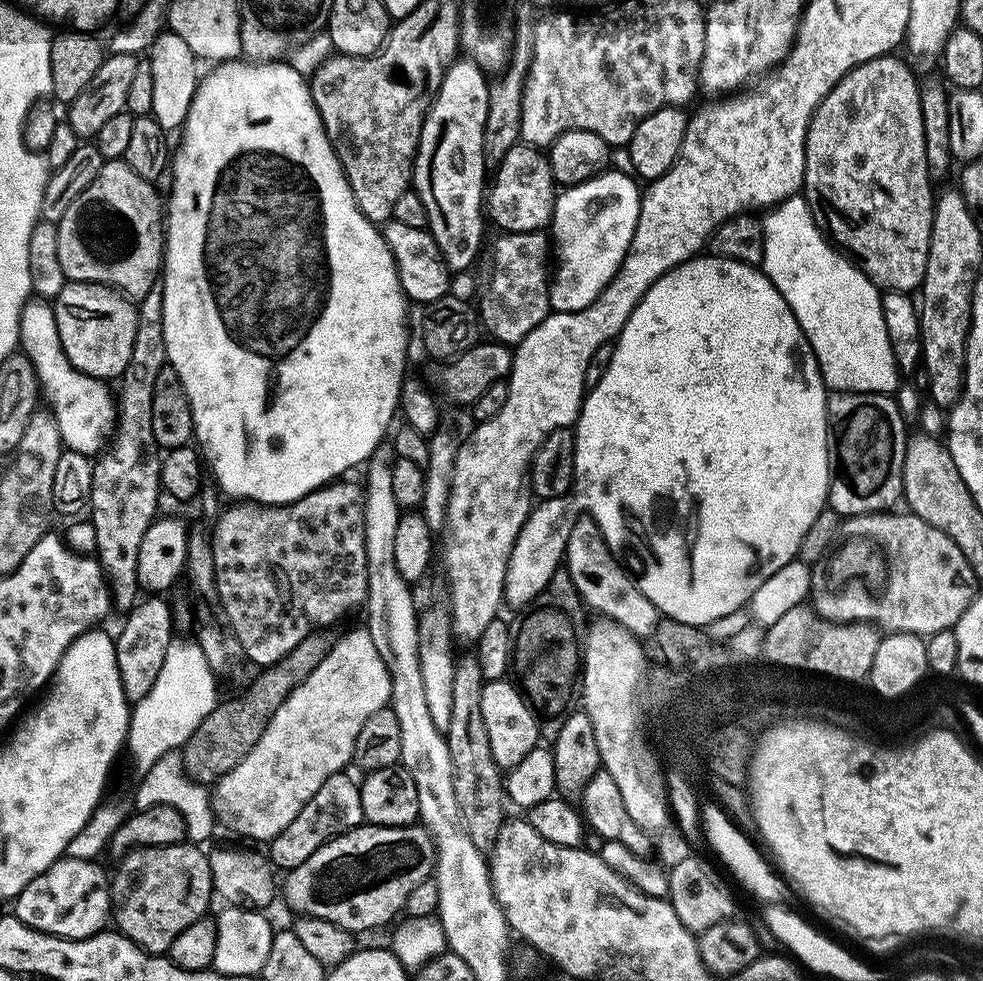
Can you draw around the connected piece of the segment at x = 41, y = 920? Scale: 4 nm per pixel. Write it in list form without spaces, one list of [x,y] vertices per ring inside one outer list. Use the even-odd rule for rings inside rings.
[[[73,856],[55,860],[45,872],[38,874],[14,898],[14,914],[26,926],[51,936],[81,940],[93,936],[109,923],[112,911],[110,876],[99,868],[96,860],[79,860]]]

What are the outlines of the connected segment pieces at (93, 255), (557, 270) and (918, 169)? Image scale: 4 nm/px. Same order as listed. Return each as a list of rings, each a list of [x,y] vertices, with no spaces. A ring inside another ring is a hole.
[[[105,159],[102,170],[98,170],[98,178],[70,202],[70,210],[66,210],[56,224],[58,262],[62,262],[62,270],[69,281],[106,284],[129,298],[142,298],[154,287],[152,279],[161,275],[166,251],[166,208],[156,188],[153,181],[138,178],[123,159]]]
[[[615,170],[601,172],[592,180],[565,187],[557,195],[550,221],[554,271],[548,286],[552,312],[577,312],[599,298],[601,290],[624,261],[640,213],[641,189],[631,176]]]
[[[889,54],[874,58],[870,62],[862,62],[857,68],[850,69],[850,71],[838,81],[837,86],[840,87],[840,134],[836,136],[836,128],[838,128],[838,126],[834,124],[834,138],[840,138],[840,154],[834,154],[834,146],[818,146],[818,124],[815,124],[813,120],[809,120],[808,133],[804,139],[804,159],[802,161],[802,167],[804,167],[804,189],[802,189],[802,195],[804,199],[808,201],[814,222],[820,227],[821,232],[823,232],[829,241],[831,241],[839,251],[843,252],[877,288],[889,292],[915,293],[917,289],[923,285],[924,275],[926,274],[926,262],[928,261],[928,251],[930,250],[930,242],[932,241],[932,217],[934,215],[934,192],[932,196],[932,180],[928,177],[928,140],[924,137],[924,108],[920,105],[920,88],[916,85],[916,76],[896,57],[896,54]]]

